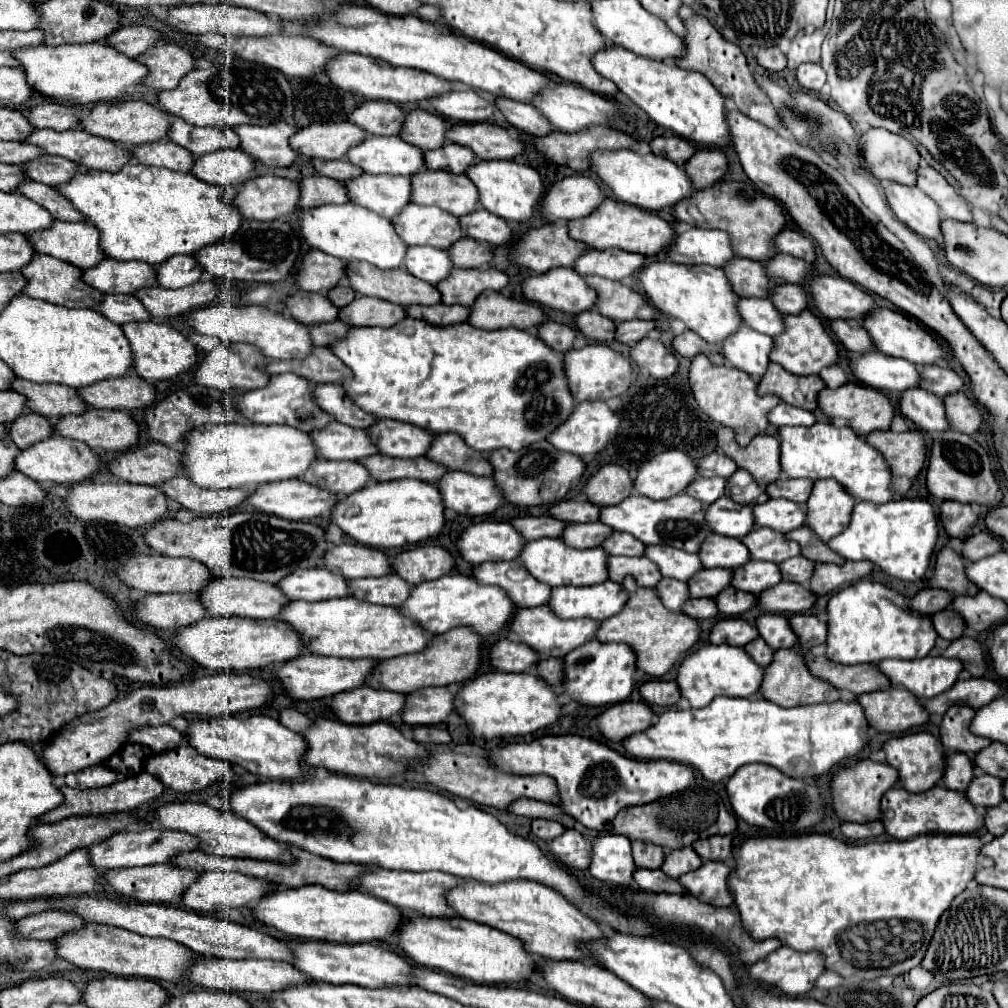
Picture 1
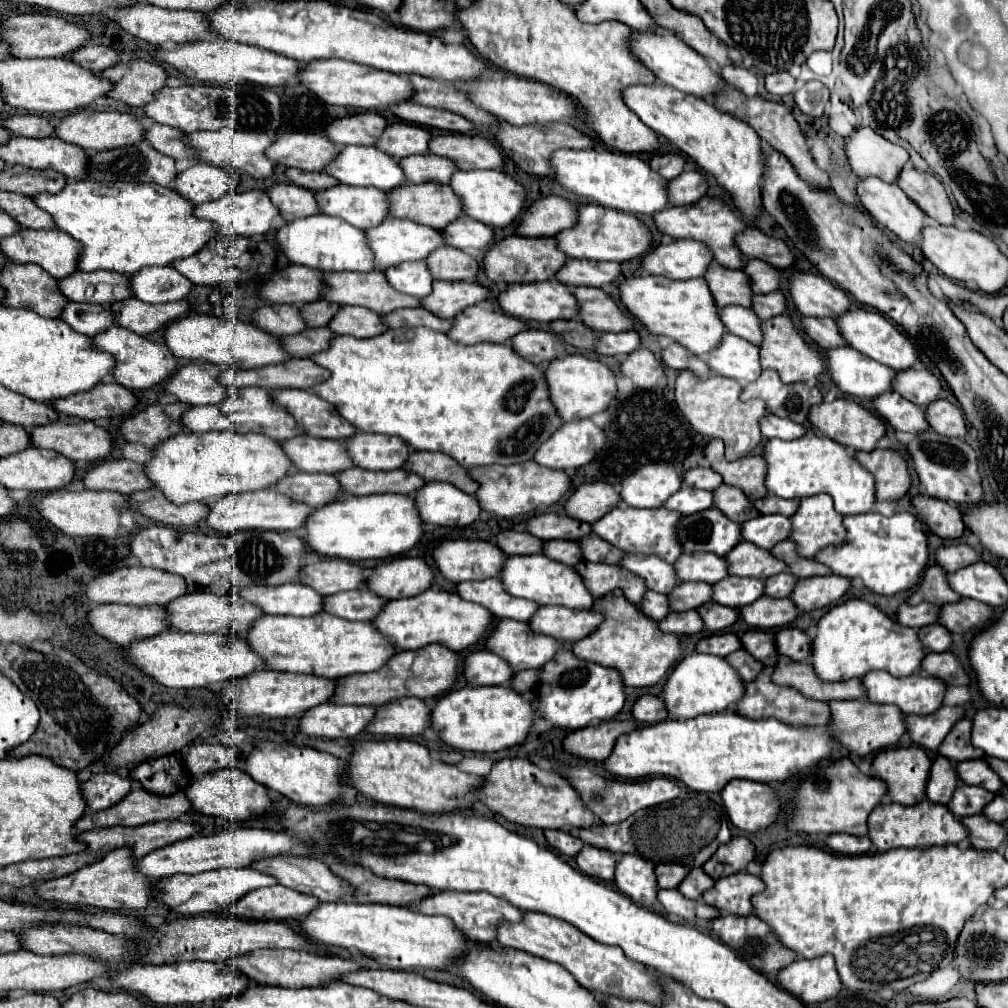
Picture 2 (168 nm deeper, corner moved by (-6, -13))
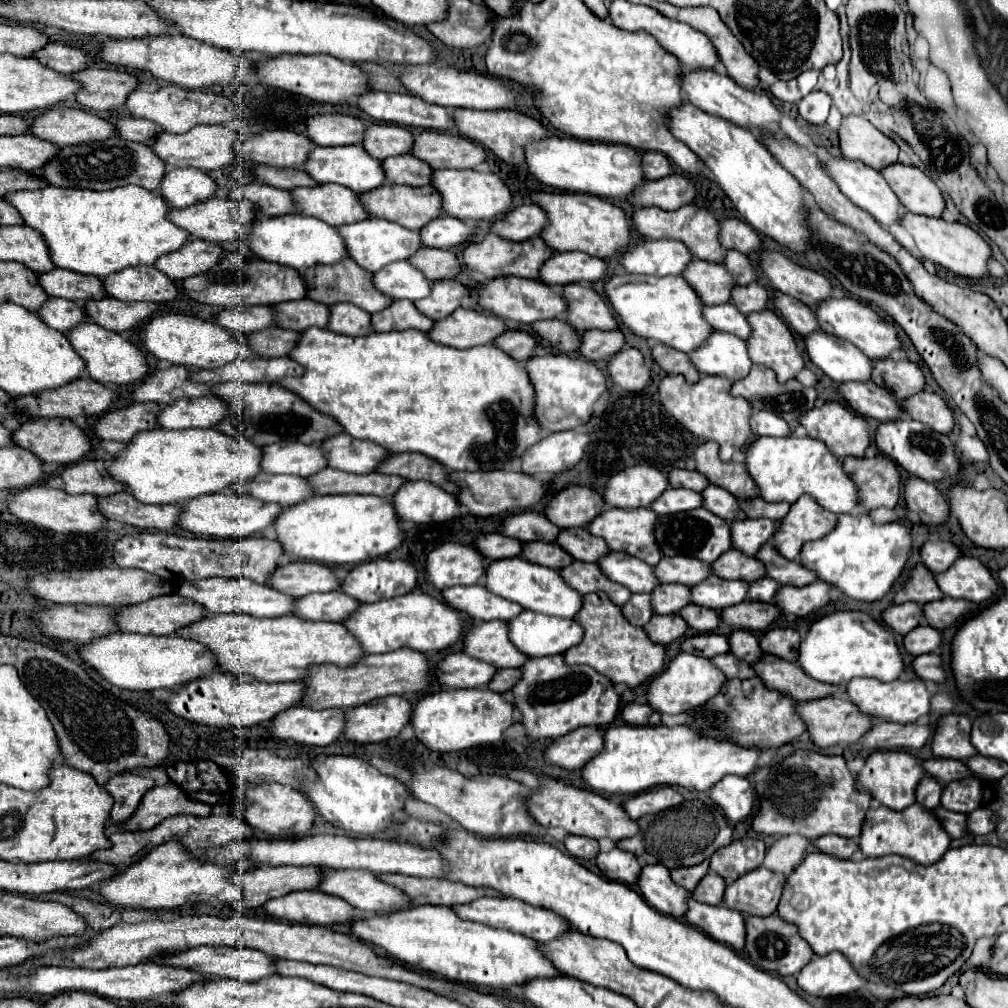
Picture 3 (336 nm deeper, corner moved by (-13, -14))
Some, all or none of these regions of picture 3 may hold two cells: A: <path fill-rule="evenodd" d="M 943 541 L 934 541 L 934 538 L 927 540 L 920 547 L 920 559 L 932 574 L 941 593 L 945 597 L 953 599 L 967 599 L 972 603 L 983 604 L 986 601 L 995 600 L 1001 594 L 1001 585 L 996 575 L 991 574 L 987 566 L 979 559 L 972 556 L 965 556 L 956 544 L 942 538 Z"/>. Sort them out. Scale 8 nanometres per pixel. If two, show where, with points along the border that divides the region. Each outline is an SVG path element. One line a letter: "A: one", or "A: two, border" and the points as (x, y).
A: two, border (962, 554), (945, 570), (934, 574)

